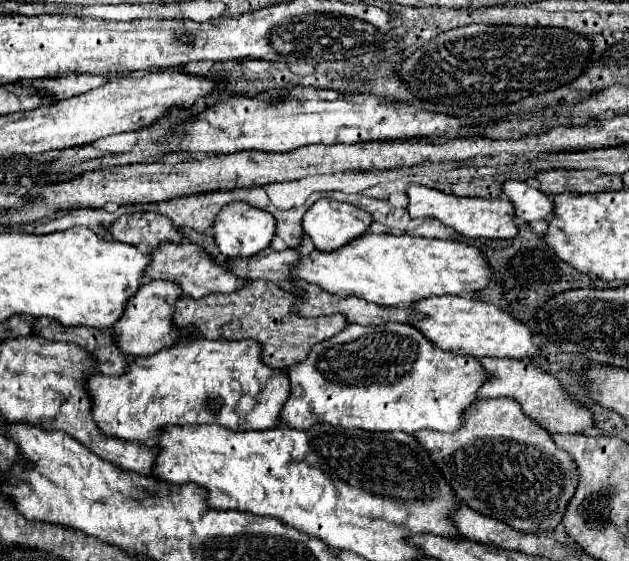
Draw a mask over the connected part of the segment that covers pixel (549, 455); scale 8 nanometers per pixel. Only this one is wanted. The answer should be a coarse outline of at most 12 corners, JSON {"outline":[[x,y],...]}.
{"outline":[[508,397],[418,431],[454,495],[556,529],[576,465]]}

